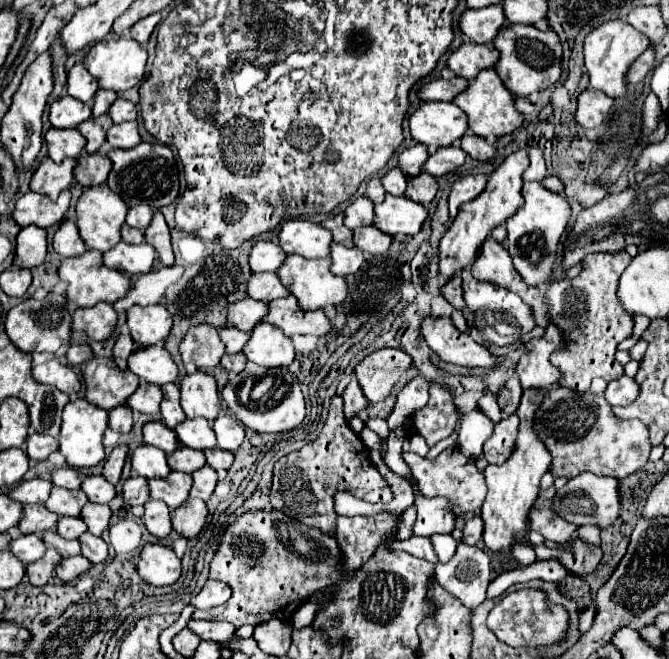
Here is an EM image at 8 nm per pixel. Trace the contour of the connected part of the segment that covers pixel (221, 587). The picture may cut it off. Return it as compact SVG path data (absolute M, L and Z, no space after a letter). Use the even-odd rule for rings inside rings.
M208 580L206 586L190 600L190 604L198 610L208 610L208 608L214 608L214 606L220 606L224 604L230 596L230 588L224 584L224 582L218 582L218 580Z

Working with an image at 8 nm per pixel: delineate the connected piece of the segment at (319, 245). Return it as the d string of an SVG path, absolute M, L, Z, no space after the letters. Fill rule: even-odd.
M288 220L278 232L280 246L286 254L300 254L304 258L328 258L332 234L310 220Z

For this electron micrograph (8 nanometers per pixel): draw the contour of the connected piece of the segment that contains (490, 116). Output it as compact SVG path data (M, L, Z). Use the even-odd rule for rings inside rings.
M494 68L482 70L470 84L464 94L458 94L452 100L466 116L468 116L468 128L478 136L504 136L512 134L516 128L522 126L524 116L514 108L514 96L504 88Z

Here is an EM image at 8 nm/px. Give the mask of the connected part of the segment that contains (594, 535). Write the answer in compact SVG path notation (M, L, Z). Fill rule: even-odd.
M584 524L582 530L578 530L578 536L588 544L600 544L600 528L596 524Z

